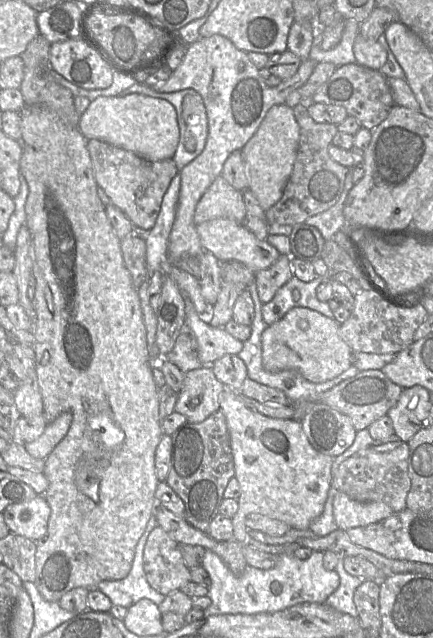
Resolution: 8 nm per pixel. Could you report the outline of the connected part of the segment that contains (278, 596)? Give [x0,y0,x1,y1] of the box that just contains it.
[201,550,340,617]

